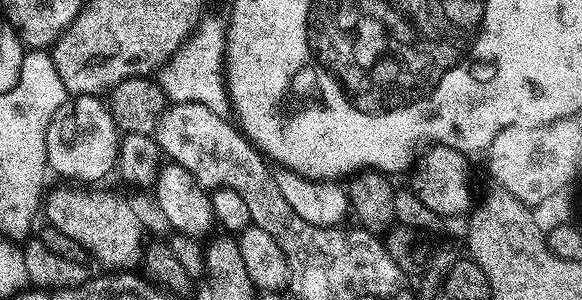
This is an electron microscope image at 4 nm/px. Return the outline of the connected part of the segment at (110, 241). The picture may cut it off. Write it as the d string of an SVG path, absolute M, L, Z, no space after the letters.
M58 188L52 192L44 200L49 227L80 242L87 257L102 267L99 269L119 274L137 269L143 263L142 220L124 197L112 192L88 192L84 188Z

